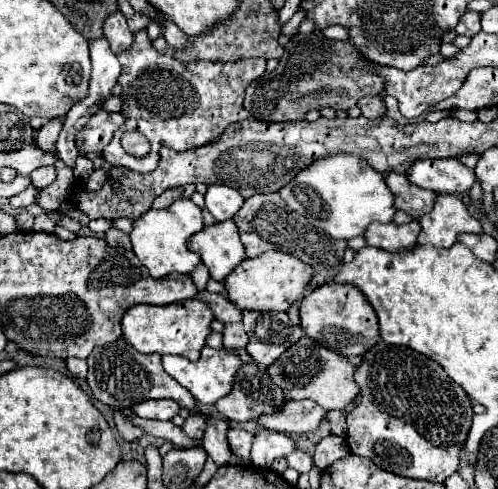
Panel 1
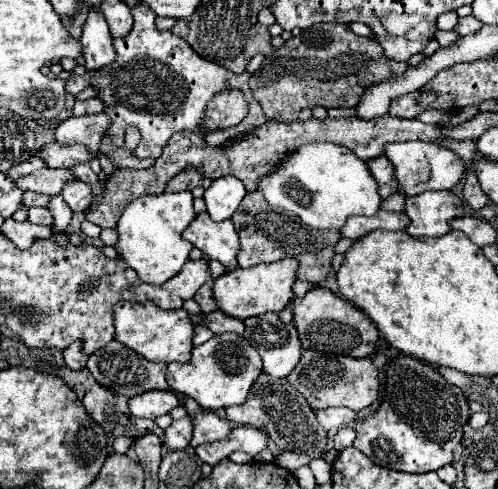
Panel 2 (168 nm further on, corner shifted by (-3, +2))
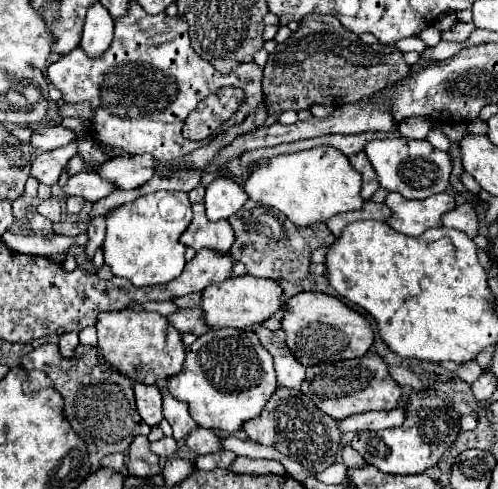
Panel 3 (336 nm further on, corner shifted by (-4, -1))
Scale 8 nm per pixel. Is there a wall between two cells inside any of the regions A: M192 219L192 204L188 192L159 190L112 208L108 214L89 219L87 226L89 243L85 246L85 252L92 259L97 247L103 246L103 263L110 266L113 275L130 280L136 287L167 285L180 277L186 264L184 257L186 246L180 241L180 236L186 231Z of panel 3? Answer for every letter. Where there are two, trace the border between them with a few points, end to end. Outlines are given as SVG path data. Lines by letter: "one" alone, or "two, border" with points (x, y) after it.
A: two, border (106, 214), (104, 219), (105, 233), (103, 245)

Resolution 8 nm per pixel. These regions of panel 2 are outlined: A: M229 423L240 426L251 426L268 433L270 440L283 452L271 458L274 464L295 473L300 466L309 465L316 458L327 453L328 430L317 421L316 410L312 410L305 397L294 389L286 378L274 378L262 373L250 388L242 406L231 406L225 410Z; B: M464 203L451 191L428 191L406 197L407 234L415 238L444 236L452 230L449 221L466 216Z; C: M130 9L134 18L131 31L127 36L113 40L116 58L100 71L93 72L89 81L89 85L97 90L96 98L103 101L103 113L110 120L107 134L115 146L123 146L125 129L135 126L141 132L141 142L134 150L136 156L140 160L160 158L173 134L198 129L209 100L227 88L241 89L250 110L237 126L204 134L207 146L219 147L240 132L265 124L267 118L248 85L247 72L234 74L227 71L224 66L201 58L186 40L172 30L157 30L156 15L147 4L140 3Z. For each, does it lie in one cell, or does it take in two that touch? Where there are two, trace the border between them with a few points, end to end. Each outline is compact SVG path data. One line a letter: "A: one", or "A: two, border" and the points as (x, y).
A: two, border (283, 451), (290, 450), (304, 453), (312, 458)
B: one
C: one

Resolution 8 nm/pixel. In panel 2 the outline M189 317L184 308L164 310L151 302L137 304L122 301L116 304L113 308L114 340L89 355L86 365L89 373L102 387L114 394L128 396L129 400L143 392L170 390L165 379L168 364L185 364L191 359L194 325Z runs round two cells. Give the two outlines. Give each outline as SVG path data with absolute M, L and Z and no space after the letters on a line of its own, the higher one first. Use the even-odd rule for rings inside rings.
M122 301L113 308L114 340L118 340L131 351L137 352L137 355L143 356L151 362L189 363L191 349L194 347L192 342L194 325L189 317L190 315L184 308L164 310L151 302L137 304Z
M111 340L104 348L96 350L96 352L89 355L86 365L89 373L93 374L94 380L97 380L98 384L114 392L114 394L128 396L129 400L133 396L143 394L143 392L159 389L170 390L167 379L165 379L167 366L167 363L156 363L146 360L118 340Z

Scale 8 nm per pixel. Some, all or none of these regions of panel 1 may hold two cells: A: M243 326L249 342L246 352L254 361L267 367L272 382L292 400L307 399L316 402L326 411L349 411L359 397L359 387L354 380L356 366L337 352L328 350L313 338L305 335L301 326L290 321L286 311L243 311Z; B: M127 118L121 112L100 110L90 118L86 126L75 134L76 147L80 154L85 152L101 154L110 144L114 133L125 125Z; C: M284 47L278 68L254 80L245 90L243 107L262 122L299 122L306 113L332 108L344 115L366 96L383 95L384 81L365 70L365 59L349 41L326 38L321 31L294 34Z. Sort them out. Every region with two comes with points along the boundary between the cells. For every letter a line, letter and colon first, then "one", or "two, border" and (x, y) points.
A: two, border (305, 335), (302, 335), (273, 362), (266, 366)
B: one
C: one

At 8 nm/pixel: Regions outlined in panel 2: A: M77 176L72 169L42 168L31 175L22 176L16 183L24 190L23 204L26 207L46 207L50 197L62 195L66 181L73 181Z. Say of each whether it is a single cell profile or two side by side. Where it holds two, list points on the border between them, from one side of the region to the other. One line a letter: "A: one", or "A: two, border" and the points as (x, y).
A: two, border (25, 192), (46, 193), (50, 196)

